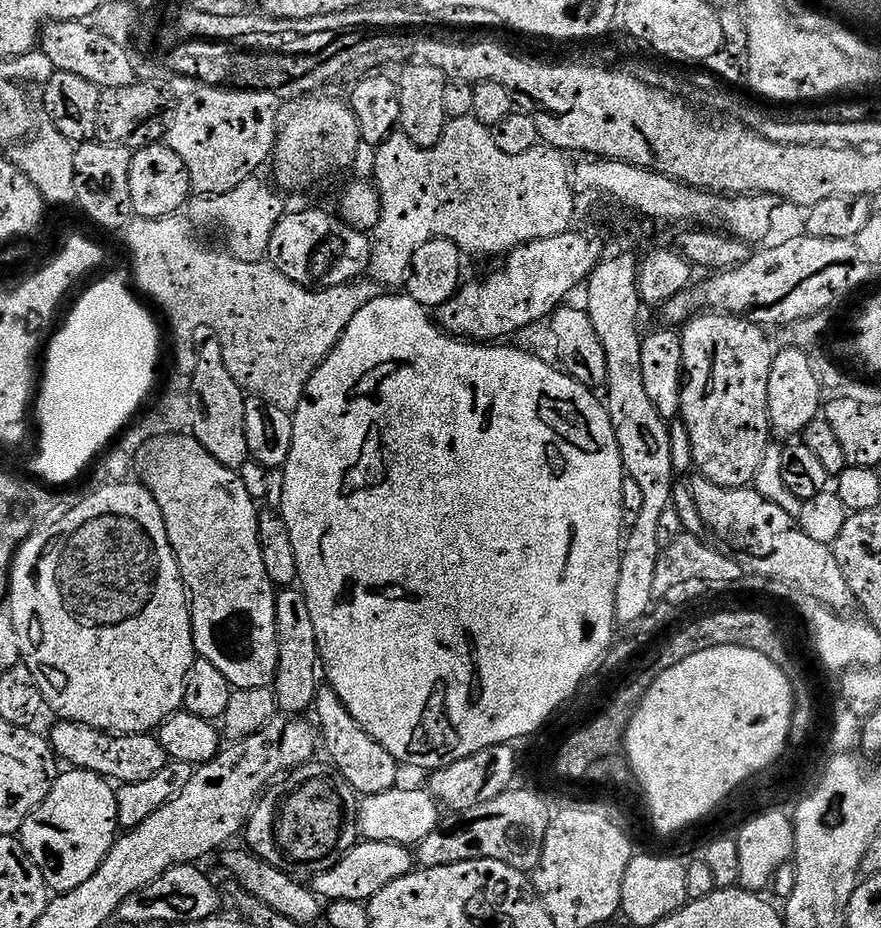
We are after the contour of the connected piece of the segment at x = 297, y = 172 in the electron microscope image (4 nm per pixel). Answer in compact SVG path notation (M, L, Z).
M300 94L296 101L284 112L284 117L278 123L278 131L275 133L275 147L271 151L270 165L276 175L277 189L282 188L308 188L343 168L357 163L358 156L353 154L352 148L361 151L362 141L359 124L355 114L349 105L339 100L336 96L312 96L313 94Z

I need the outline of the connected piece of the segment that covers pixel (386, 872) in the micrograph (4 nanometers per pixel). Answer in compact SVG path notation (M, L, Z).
M364 840L359 842L329 872L320 872L310 881L313 892L325 901L354 900L367 902L380 891L383 885L406 876L413 871L412 856L407 847L394 842Z

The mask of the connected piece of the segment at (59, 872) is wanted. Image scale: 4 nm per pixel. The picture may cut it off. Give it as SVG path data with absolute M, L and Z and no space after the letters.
M83 768L64 771L68 772L51 781L43 799L18 824L20 845L56 894L69 892L90 879L96 867L107 858L118 832L114 823L116 793L113 785L98 773L85 772Z

